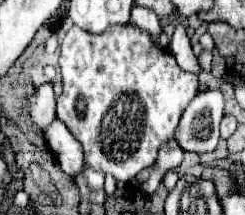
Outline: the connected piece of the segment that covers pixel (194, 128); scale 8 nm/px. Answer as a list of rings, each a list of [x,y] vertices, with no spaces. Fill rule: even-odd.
[[[220,89],[198,91],[178,123],[174,139],[184,151],[214,151],[220,141],[220,119],[224,117],[224,97]]]

